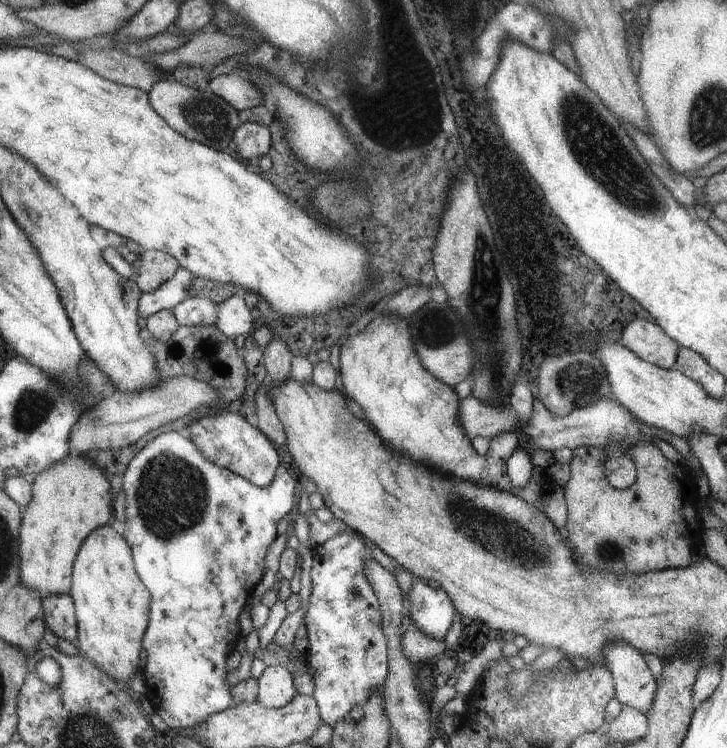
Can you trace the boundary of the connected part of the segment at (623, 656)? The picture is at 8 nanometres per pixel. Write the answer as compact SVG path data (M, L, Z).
M612 639L604 648L604 666L609 669L616 684L616 697L623 705L630 705L646 714L656 700L658 680L644 661L642 652L622 639Z

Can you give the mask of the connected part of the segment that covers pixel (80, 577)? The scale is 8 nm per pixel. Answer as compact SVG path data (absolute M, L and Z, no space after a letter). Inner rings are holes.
M112 523L94 530L81 544L71 593L44 598L47 626L60 639L78 638L80 654L127 685L139 668L140 649L149 626L150 591L134 570L133 550Z

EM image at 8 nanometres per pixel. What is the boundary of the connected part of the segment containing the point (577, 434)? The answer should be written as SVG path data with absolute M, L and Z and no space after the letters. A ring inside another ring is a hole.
M538 398L533 402L533 413L528 419L526 425L518 428L528 441L527 447L519 444L530 456L534 452L540 450L548 450L554 452L562 447L568 447L574 450L579 446L597 446L605 448L608 443L612 441L624 442L624 446L634 446L638 441L650 441L650 436L639 434L640 425L638 418L635 417L628 409L624 408L618 401L611 401L610 399L600 399L593 402L591 405L574 409L566 416L553 415L546 407L545 404Z

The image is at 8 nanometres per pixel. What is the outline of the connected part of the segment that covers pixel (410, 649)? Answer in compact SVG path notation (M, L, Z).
M411 628L404 633L402 646L404 654L415 667L430 658L436 658L438 654L447 653L444 640L435 639L416 628Z

